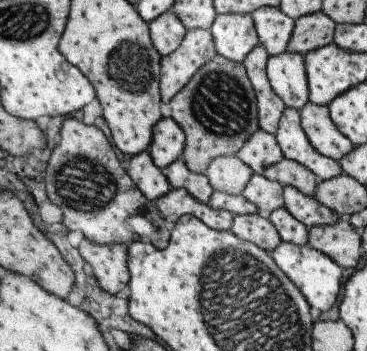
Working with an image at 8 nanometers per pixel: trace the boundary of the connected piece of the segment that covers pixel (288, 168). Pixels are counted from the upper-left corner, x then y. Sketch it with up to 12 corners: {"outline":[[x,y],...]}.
{"outline":[[286,157],[263,175],[283,187],[314,196],[318,178]]}

